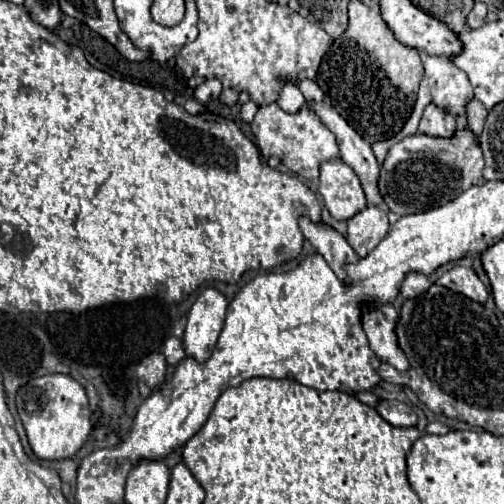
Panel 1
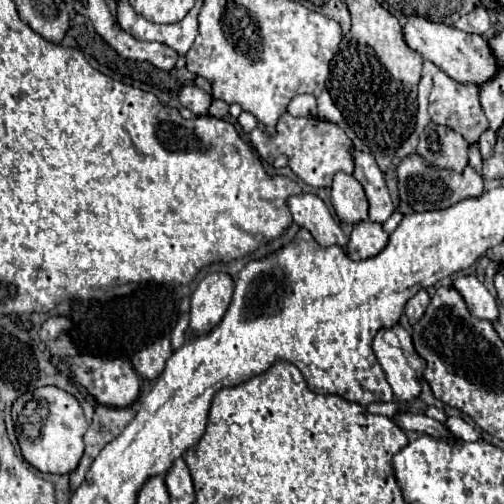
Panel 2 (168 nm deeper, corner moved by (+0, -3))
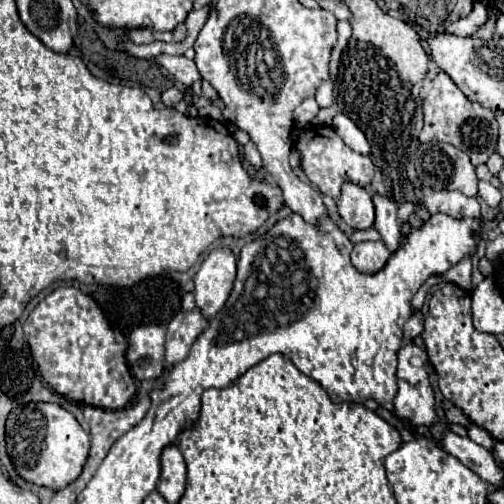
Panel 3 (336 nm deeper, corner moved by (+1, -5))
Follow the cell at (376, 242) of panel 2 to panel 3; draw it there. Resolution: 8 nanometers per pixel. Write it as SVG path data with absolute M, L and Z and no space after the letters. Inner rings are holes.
M366 241L358 243L352 249L352 265L360 273L378 273L386 261L390 259L390 251L382 241Z

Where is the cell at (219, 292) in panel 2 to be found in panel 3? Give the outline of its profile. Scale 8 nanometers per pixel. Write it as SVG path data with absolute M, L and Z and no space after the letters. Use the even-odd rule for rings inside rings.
M218 247L200 265L194 277L194 297L196 305L202 309L204 317L214 317L226 303L236 277L236 255Z

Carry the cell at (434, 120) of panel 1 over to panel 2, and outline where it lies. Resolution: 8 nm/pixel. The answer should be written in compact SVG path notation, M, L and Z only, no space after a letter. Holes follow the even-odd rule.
M429 123L423 129L417 153L437 167L453 169L459 173L465 169L469 161L465 139L457 131L451 131L449 127L437 123Z

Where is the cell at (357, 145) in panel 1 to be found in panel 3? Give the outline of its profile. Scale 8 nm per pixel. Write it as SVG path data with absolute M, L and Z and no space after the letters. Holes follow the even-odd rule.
M374 195L374 207L376 207L374 227L378 229L382 241L390 249L390 253L394 253L398 249L400 241L402 241L400 223L398 223L398 217L396 217L398 207L388 197L380 197L380 195Z

